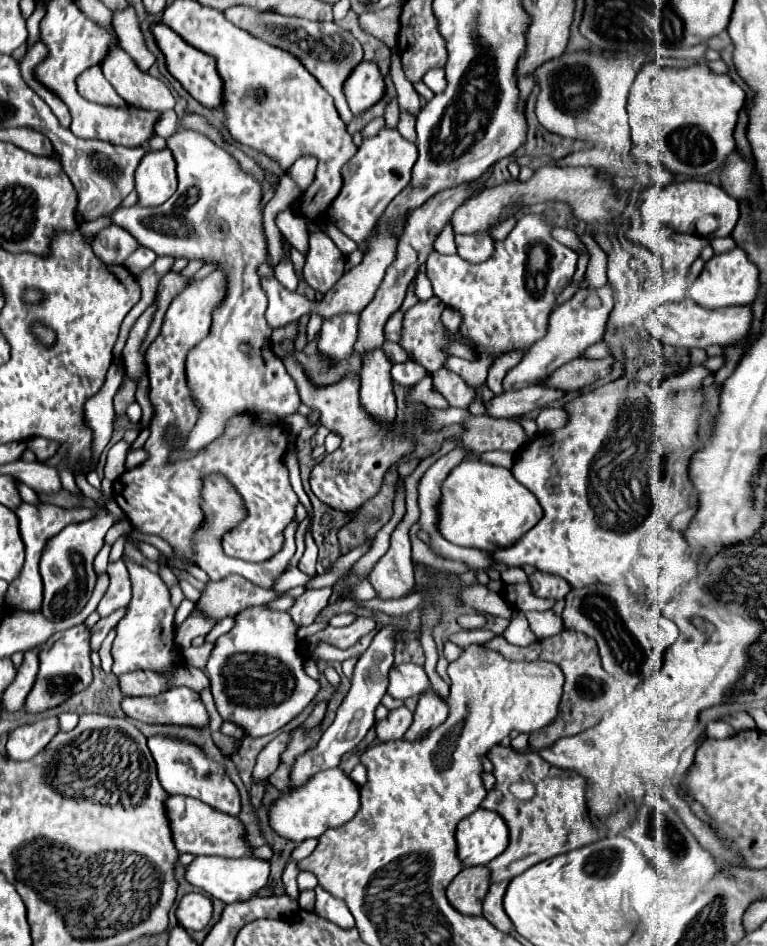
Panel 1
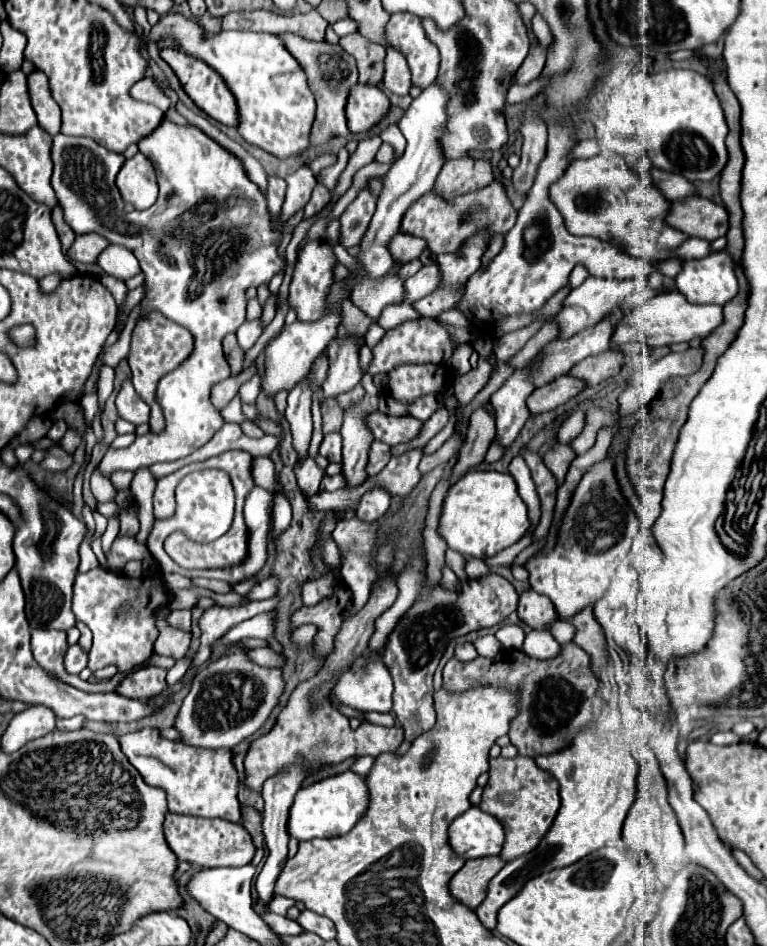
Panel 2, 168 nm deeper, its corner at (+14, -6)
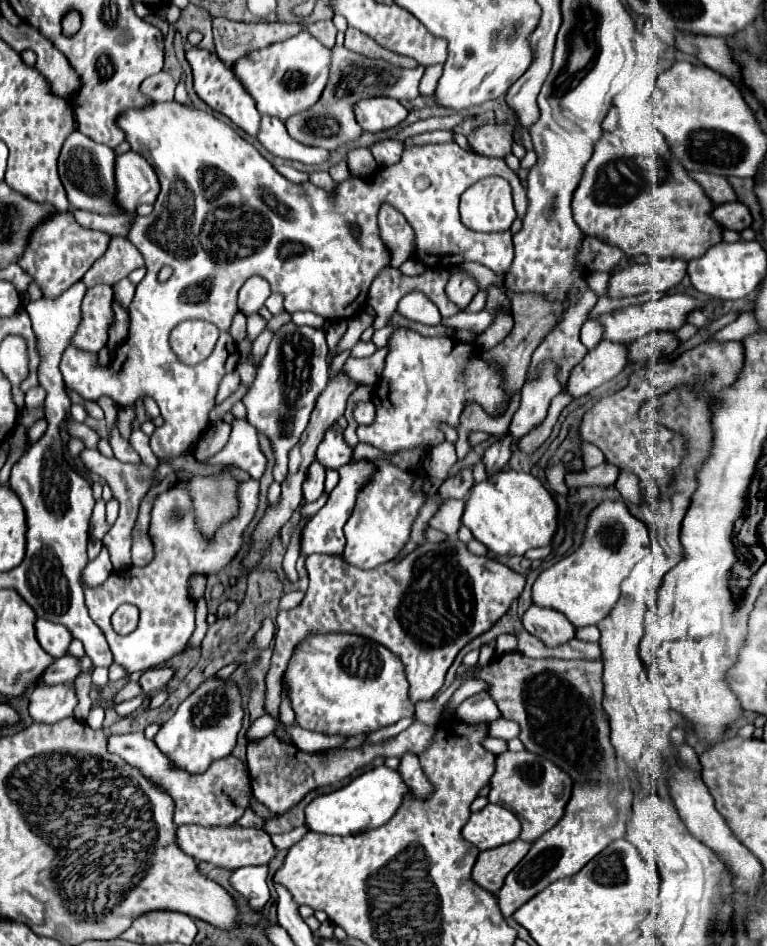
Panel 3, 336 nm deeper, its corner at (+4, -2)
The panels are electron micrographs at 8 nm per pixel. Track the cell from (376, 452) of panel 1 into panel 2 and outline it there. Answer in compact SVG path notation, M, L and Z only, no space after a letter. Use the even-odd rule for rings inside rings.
M340 433L324 435L322 445L320 445L320 455L326 457L328 461L340 461L342 459L342 437L340 437Z

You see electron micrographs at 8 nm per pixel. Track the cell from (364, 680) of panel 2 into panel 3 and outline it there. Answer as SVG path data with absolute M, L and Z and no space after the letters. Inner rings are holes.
M310 633L304 637L288 661L282 687L288 693L298 725L314 733L370 735L404 717L414 717L404 663L384 645L360 635Z

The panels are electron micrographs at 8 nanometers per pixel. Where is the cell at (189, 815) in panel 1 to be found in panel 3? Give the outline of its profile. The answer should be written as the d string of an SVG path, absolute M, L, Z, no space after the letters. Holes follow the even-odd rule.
M182 825L178 827L178 845L184 853L196 861L206 861L224 869L240 869L248 865L268 865L276 857L276 847L270 841L270 835L254 827L200 827L200 825Z

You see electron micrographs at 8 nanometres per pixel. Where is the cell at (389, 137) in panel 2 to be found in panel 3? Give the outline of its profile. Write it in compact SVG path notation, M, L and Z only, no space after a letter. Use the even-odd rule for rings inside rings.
M428 131L416 137L410 137L404 141L404 145L420 145L420 143L442 143L442 141L454 141L452 131Z

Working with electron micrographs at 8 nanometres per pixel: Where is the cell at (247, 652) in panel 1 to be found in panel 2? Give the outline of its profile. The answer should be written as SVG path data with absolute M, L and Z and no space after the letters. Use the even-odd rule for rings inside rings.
M232 645L226 655L194 675L190 693L176 717L176 729L182 733L182 743L208 749L232 749L240 741L258 733L268 721L268 715L284 693L286 681L282 677L282 669L260 667L248 653L248 647Z

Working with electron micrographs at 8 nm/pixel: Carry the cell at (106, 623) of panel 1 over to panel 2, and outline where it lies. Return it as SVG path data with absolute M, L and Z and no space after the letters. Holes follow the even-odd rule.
M80 643L68 647L66 657L64 657L64 667L68 673L78 675L86 667L86 661L88 661L88 653L80 647Z

